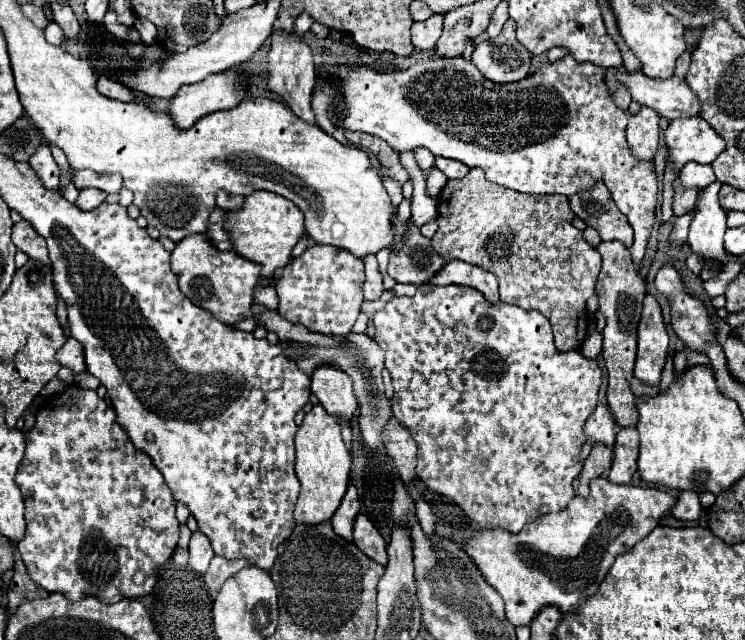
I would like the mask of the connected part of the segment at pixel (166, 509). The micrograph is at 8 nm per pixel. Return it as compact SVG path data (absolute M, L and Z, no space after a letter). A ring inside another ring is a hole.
M69 385L61 395L47 399L35 419L35 427L27 435L25 457L15 477L23 493L27 521L25 537L17 543L17 549L29 577L43 589L51 593L59 591L71 601L93 595L103 603L117 603L123 597L133 599L151 593L157 569L173 555L179 539L175 499L163 475L159 475L159 469L145 451L135 449L131 439L121 435L113 407L97 397L95 391ZM93 553L101 553L101 559L95 563L87 559Z

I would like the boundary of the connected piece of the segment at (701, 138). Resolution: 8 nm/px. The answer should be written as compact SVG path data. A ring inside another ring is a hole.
M693 117L693 119L673 119L665 131L665 143L669 149L669 159L667 159L667 167L665 167L665 177L663 177L663 203L661 203L661 211L663 211L663 221L669 221L673 217L673 197L675 181L675 171L679 171L685 163L695 161L695 163L703 163L709 165L717 159L717 155L725 149L725 143L719 135L715 135L715 131L705 123L705 119L701 117Z

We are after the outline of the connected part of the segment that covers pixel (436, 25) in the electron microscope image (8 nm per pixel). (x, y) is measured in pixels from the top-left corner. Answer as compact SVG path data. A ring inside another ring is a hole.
M431 15L427 21L415 21L411 27L411 39L417 49L433 49L443 31L443 15Z

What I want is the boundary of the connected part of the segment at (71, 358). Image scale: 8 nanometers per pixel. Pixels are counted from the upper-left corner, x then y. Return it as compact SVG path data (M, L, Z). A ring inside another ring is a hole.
M69 337L69 339L65 341L65 345L57 351L57 361L59 361L63 367L71 369L73 375L83 373L83 371L85 371L85 359L83 359L83 347L81 347L81 343L79 343L77 339Z

